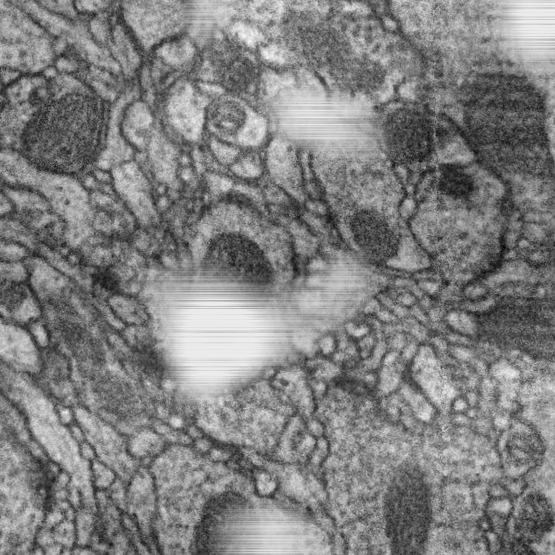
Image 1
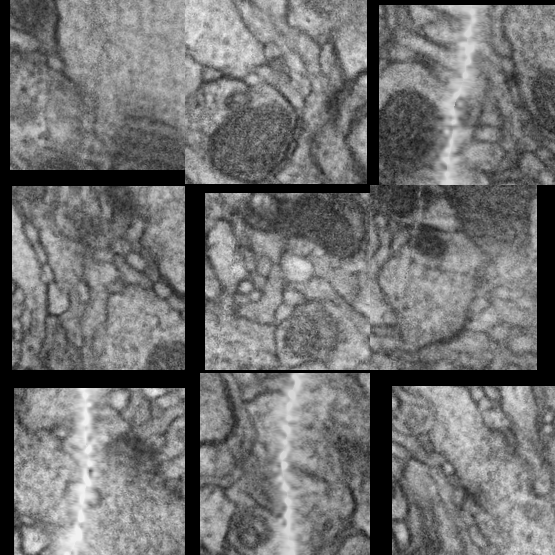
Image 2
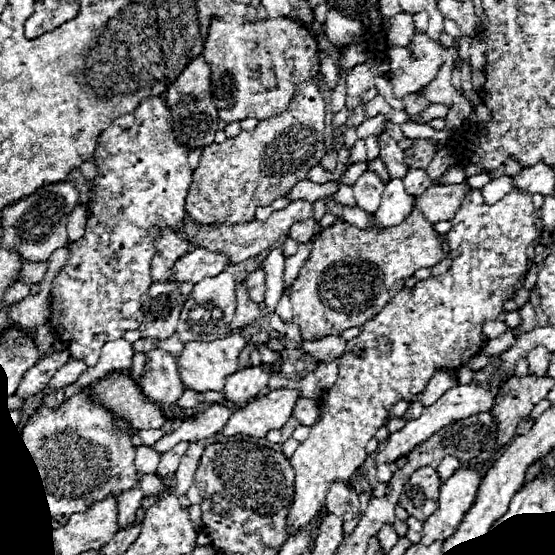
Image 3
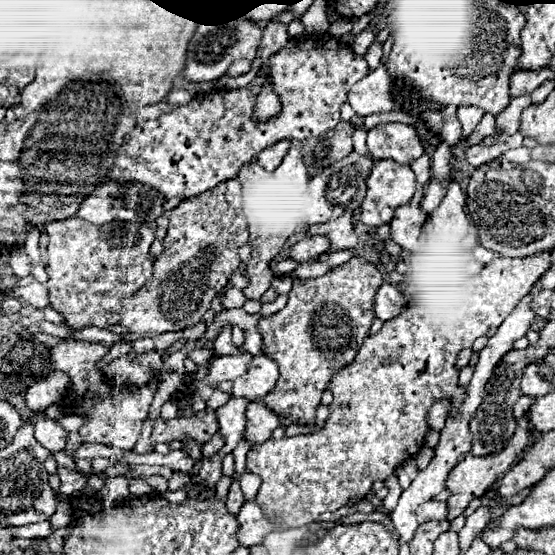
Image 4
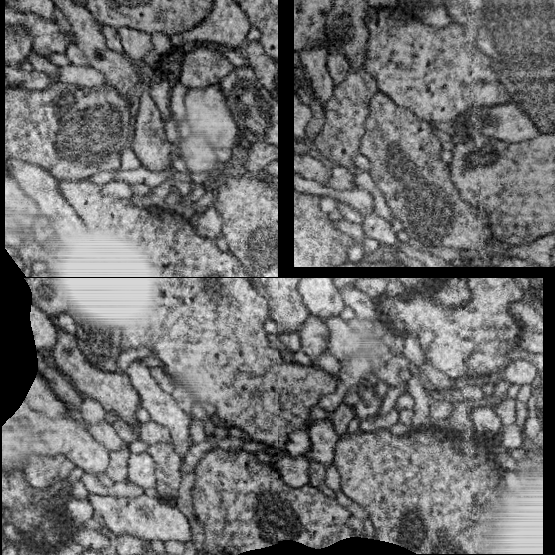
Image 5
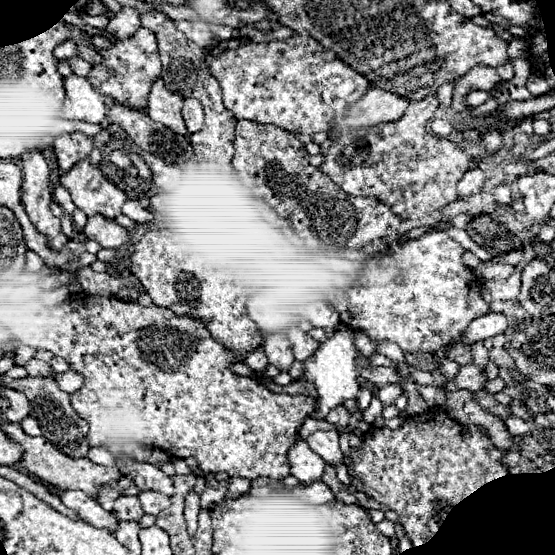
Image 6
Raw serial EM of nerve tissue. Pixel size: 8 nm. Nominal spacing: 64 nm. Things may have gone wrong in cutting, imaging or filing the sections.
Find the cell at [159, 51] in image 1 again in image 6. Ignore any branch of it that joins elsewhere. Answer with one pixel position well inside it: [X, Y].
[72, 149]

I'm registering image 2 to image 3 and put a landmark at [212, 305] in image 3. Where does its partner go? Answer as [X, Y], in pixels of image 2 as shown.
[260, 541]

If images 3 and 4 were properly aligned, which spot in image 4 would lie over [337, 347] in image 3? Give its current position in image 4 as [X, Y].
[388, 316]

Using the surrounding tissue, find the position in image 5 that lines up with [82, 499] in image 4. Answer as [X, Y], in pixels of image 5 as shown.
[492, 428]

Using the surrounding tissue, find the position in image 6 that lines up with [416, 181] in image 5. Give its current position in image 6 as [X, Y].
[304, 195]

